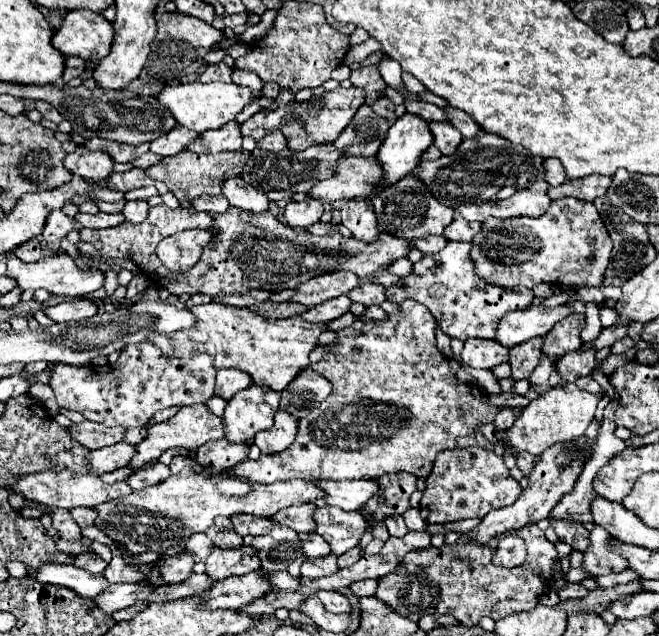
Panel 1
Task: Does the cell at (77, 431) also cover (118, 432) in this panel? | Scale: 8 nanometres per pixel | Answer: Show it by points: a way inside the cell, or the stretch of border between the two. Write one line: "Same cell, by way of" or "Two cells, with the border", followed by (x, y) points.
Same cell, by way of (83, 426)

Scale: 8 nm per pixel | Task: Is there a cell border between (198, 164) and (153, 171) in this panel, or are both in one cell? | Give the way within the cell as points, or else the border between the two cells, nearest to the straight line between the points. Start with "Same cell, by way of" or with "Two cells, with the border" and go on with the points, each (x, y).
Same cell, by way of (175, 174)

